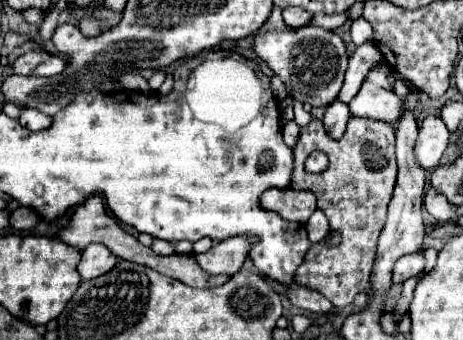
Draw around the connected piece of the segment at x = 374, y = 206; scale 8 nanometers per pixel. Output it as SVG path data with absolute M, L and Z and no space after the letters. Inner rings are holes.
M352 117L348 121L346 135L334 141L326 135L320 121L310 121L300 129L300 139L294 147L294 173L292 189L306 189L316 195L318 209L330 219L330 229L342 235L338 247L326 247L318 243L306 255L306 261L296 269L294 283L306 289L314 289L328 297L336 307L348 307L358 293L372 293L370 275L376 257L378 235L386 223L388 203L396 185L396 153L394 153L396 129L384 121L370 121ZM312 151L328 155L328 167L322 173L308 173L304 163Z

